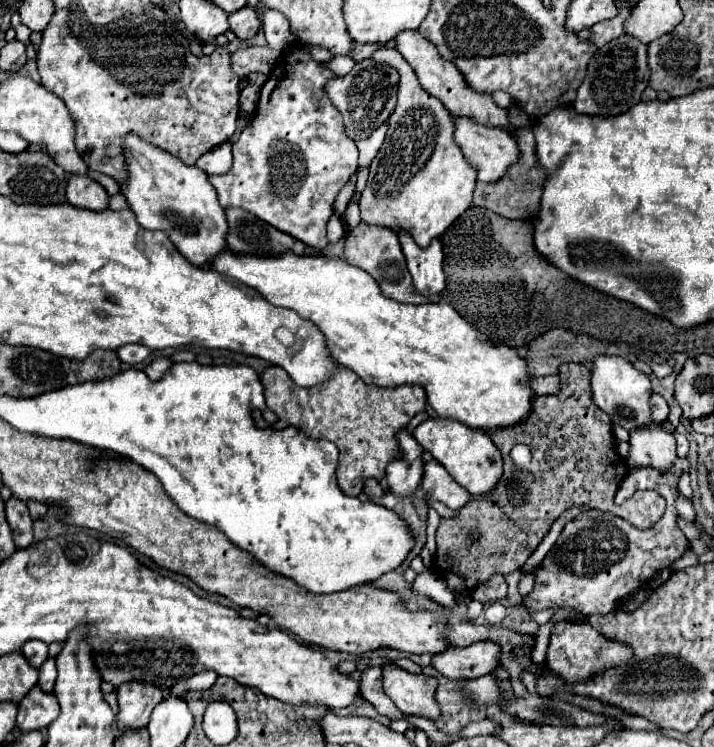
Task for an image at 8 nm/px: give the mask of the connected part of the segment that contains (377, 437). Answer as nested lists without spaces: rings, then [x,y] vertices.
[[[267,366],[261,374],[261,382],[263,382],[263,388],[265,388],[267,408],[273,410],[275,416],[277,416],[277,422],[271,424],[271,426],[275,426],[277,430],[287,428],[287,426],[295,426],[303,434],[307,434],[309,438],[315,438],[315,440],[325,438],[339,448],[337,480],[339,480],[341,490],[347,496],[357,496],[361,492],[365,480],[369,480],[369,478],[375,478],[375,480],[385,478],[387,464],[391,460],[399,458],[399,454],[401,454],[397,434],[403,428],[407,428],[407,424],[411,422],[411,418],[417,412],[425,410],[425,390],[421,386],[399,386],[399,388],[393,388],[393,390],[385,390],[385,388],[379,388],[379,386],[365,384],[349,368],[341,368],[339,372],[335,372],[335,376],[331,376],[329,384],[321,384],[319,388],[307,388],[307,390],[293,384],[293,380],[287,376],[287,372],[283,372],[283,368],[279,368],[279,366]]]

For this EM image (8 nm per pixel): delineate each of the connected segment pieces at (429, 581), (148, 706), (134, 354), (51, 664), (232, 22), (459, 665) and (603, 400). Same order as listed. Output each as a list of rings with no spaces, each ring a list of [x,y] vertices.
[[[415,556],[411,560],[411,568],[417,572],[417,578],[413,580],[413,594],[417,596],[427,596],[433,602],[441,604],[443,608],[453,608],[455,606],[455,594],[447,590],[445,582],[437,578],[429,568],[423,564],[421,556]]]
[[[135,680],[121,684],[117,688],[119,730],[143,728],[161,698],[163,698],[163,690],[159,686],[147,682],[135,682]]]
[[[129,344],[127,348],[119,348],[117,356],[119,356],[121,362],[125,362],[129,366],[135,366],[135,364],[143,364],[151,356],[151,350],[143,348],[139,344]]]
[[[49,658],[49,660],[43,664],[43,668],[39,670],[39,686],[41,686],[45,692],[53,692],[55,678],[57,678],[55,660],[53,660],[53,658]]]
[[[249,4],[243,6],[239,12],[231,12],[229,14],[229,26],[231,30],[237,34],[237,38],[241,40],[247,40],[251,36],[255,36],[255,32],[259,30],[261,22],[259,22],[259,16],[255,12],[255,8],[251,8]]]
[[[491,640],[475,642],[467,648],[449,648],[433,656],[433,666],[447,678],[479,678],[491,674],[499,664],[501,646]]]
[[[597,356],[591,370],[591,388],[593,388],[595,404],[611,416],[615,426],[621,426],[631,432],[631,430],[655,424],[649,408],[651,382],[643,372],[633,368],[627,360],[617,356]]]

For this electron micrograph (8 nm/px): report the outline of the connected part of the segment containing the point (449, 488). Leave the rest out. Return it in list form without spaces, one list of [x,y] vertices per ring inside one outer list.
[[[431,460],[425,464],[425,472],[423,472],[423,490],[429,498],[433,500],[439,500],[443,502],[445,506],[449,506],[451,510],[459,510],[463,508],[471,494],[459,486],[451,474],[437,462],[437,460]]]

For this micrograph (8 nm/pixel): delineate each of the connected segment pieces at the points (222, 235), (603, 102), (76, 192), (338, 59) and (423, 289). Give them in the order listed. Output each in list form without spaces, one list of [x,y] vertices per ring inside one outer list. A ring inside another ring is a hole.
[[[135,134],[125,140],[125,158],[129,168],[129,182],[121,186],[131,210],[139,218],[143,228],[163,230],[169,234],[171,242],[179,252],[195,266],[209,268],[223,250],[227,250],[227,218],[225,210],[219,206],[217,192],[209,184],[207,174],[199,168],[189,168],[175,156],[145,144]]]
[[[623,34],[597,50],[595,58],[587,68],[587,76],[579,86],[575,110],[591,116],[621,114],[635,106],[637,102],[641,102],[641,94],[649,84],[649,74],[651,72],[647,66],[647,46],[637,38]]]
[[[69,176],[67,202],[83,210],[103,212],[109,208],[109,194],[89,176]]]
[[[335,56],[335,60],[329,60],[327,66],[329,66],[337,76],[345,76],[345,74],[355,66],[355,62],[353,62],[349,56]]]
[[[399,232],[401,248],[407,258],[407,270],[413,278],[415,292],[421,296],[441,294],[445,288],[445,274],[443,274],[443,248],[439,240],[433,240],[427,250],[419,248],[413,238],[405,232]]]

